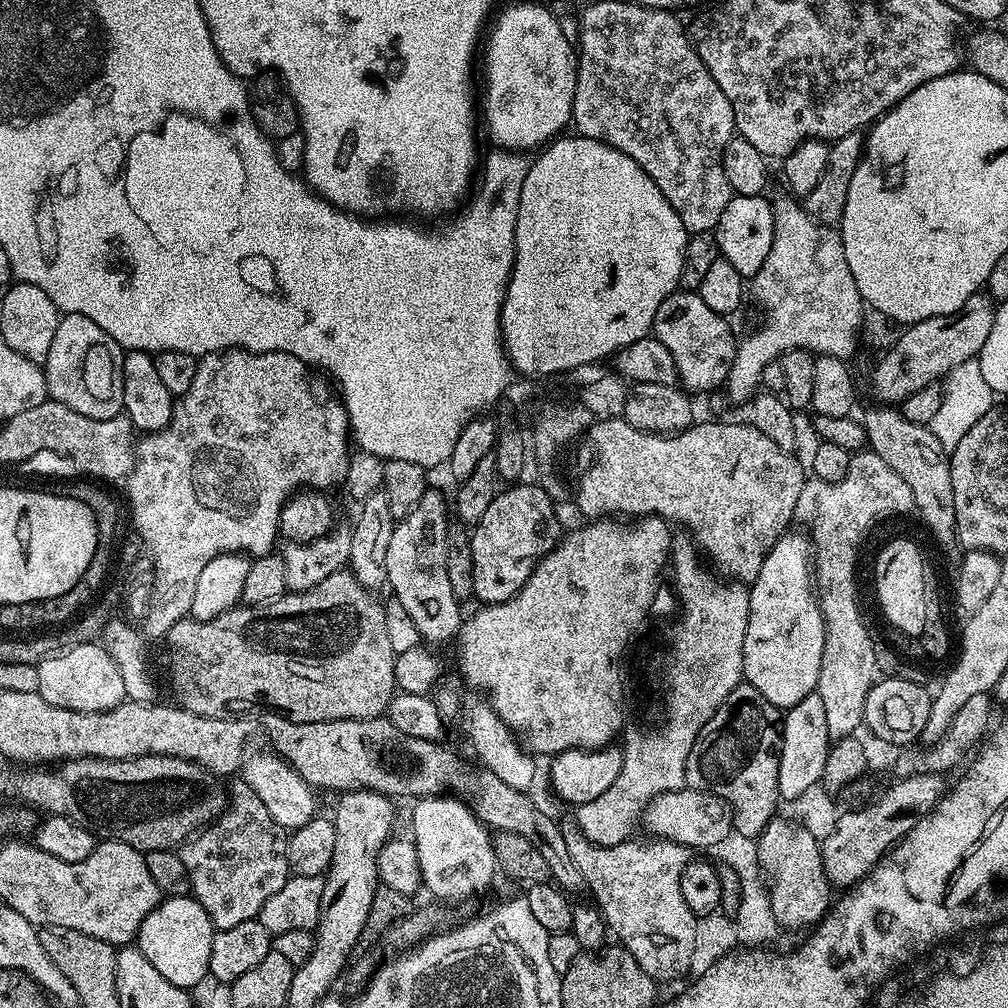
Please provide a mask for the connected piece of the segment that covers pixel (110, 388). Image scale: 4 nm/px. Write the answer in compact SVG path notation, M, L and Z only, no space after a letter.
M73 312L61 315L58 322L58 330L54 330L54 342L50 346L50 354L43 362L44 380L48 383L48 396L53 400L62 402L66 406L70 406L70 410L78 410L78 414L86 414L86 418L98 418L99 420L109 420L115 416L121 415L124 407L124 391L122 390L122 366L124 365L125 349L118 346L118 342L114 342L114 338L110 338L110 334L106 334L106 330L102 330L102 326L98 326L94 322L90 322L90 318L82 318L82 314L74 314Z

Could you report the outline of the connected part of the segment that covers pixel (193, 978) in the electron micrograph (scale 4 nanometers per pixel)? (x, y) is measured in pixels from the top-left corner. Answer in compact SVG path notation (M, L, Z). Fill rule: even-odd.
M191 895L169 896L161 899L159 906L150 910L140 923L140 933L135 943L140 952L146 954L150 966L174 986L192 990L208 976L210 962L210 942L213 934L212 920L203 906Z

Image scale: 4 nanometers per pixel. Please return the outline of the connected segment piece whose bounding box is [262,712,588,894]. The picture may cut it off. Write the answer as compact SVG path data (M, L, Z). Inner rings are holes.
M279 712L263 713L264 732L272 743L271 751L284 760L296 771L302 779L313 789L340 788L339 790L372 790L376 784L376 760L381 760L388 767L388 780L396 784L400 792L409 792L412 798L425 796L438 796L452 793L457 797L466 798L468 806L475 812L483 823L492 830L498 832L513 832L521 835L530 842L538 854L542 855L546 862L551 879L565 893L588 892L586 882L582 878L578 866L570 859L570 850L566 847L564 831L561 825L555 824L534 801L528 797L529 793L523 788L506 786L498 774L490 774L483 766L464 769L459 758L448 749L443 748L443 743L434 740L423 740L413 736L403 736L387 718L378 720L327 720L326 722L290 722L287 716L281 716Z

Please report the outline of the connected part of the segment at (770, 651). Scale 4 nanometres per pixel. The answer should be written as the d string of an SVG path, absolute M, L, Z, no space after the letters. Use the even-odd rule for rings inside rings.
M789 530L781 536L770 554L766 554L766 562L762 562L762 570L758 570L758 578L752 581L748 593L744 680L755 686L770 703L781 710L792 709L798 702L802 702L802 698L816 691L826 635L820 602L814 595L814 549L811 539L803 531L800 532Z

